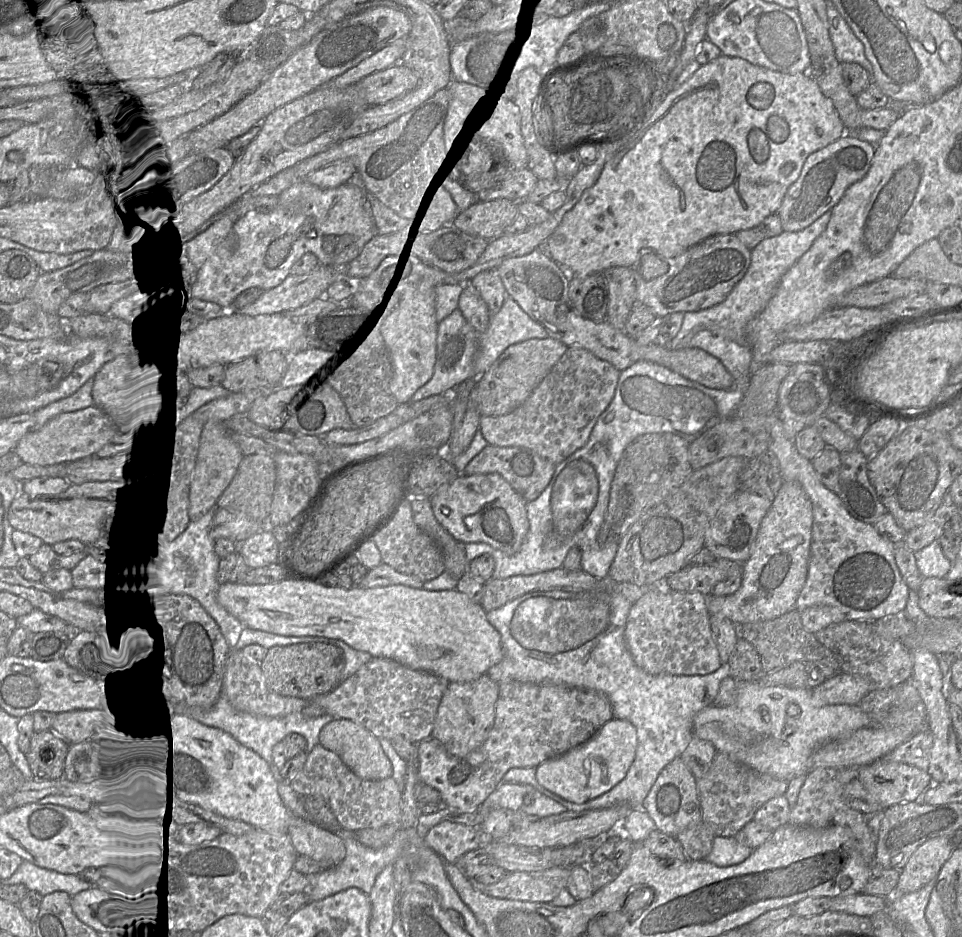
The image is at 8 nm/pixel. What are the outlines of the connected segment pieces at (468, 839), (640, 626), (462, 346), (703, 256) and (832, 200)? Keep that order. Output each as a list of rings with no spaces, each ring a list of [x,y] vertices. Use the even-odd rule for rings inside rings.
[[[445,821],[432,827],[423,839],[445,863],[456,863],[464,854],[481,848],[486,835],[478,826]]]
[[[664,582],[633,603],[624,637],[638,667],[651,675],[704,675],[722,665],[710,627],[707,596],[700,592],[675,591]]]
[[[507,297],[500,311],[490,318],[487,330],[481,335],[457,308],[439,323],[434,373],[430,380],[414,393],[410,401],[453,391],[465,380],[476,380],[483,375],[509,346],[529,339],[549,337],[549,332],[512,298]]]
[[[735,234],[714,235],[666,260],[669,269],[657,278],[645,280],[636,272],[635,301],[650,308],[656,317],[700,311],[723,302],[746,274],[751,250]]]
[[[850,132],[811,153],[803,164],[799,178],[788,188],[777,211],[783,231],[803,230],[837,205],[846,189],[867,174],[874,153],[875,146]]]

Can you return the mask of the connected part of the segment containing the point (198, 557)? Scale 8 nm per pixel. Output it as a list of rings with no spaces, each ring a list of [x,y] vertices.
[[[215,506],[212,509],[210,509],[204,516],[197,520],[197,523],[194,526],[193,531],[188,537],[177,543],[167,545],[171,549],[174,562],[170,572],[169,581],[160,593],[163,596],[163,598],[168,596],[186,595],[196,599],[205,609],[205,611],[216,621],[221,632],[226,638],[231,648],[231,651],[242,650],[236,649],[236,642],[245,626],[238,619],[236,619],[234,616],[228,613],[217,601],[217,590],[220,586],[220,583],[218,582],[216,576],[220,558],[215,553],[215,540],[210,537],[210,529],[212,528],[212,520],[214,518],[214,515],[220,509],[224,508]]]

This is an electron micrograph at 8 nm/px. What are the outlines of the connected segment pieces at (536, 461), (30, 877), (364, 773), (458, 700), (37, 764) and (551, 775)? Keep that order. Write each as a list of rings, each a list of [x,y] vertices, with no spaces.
[[[487,445],[466,466],[461,475],[497,473],[527,502],[537,499],[546,489],[556,470],[556,465],[536,452],[523,447]]]
[[[23,860],[18,869],[9,877],[1,881],[5,884],[23,884],[28,890],[34,890],[43,896],[64,891],[71,897],[87,890],[91,884],[76,874],[63,874],[57,871],[39,867],[34,863]]]
[[[334,719],[319,735],[319,743],[340,756],[344,764],[364,780],[383,780],[392,777],[393,766],[385,754],[380,739],[363,726],[348,719]]]
[[[487,673],[471,682],[449,683],[438,707],[432,738],[440,741],[451,755],[467,756],[488,739],[498,696],[499,686]]]
[[[52,730],[35,732],[26,758],[37,779],[64,778],[65,762],[71,743]]]
[[[612,718],[585,743],[540,764],[536,768],[537,781],[567,801],[584,803],[603,795],[624,779],[636,748],[635,726],[627,720]]]

